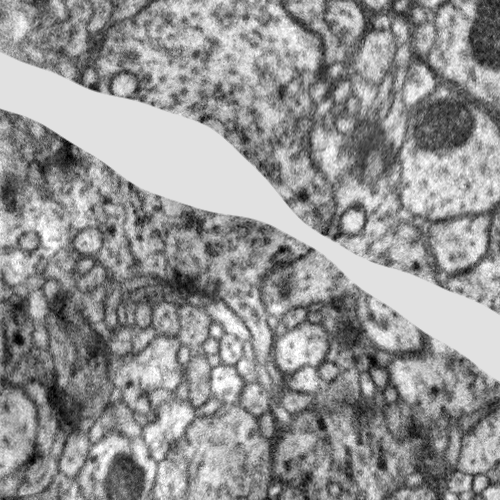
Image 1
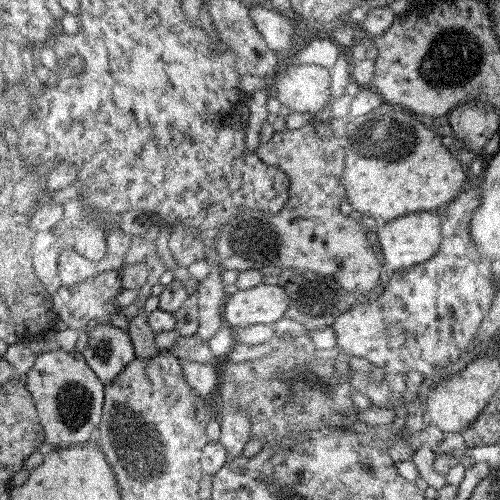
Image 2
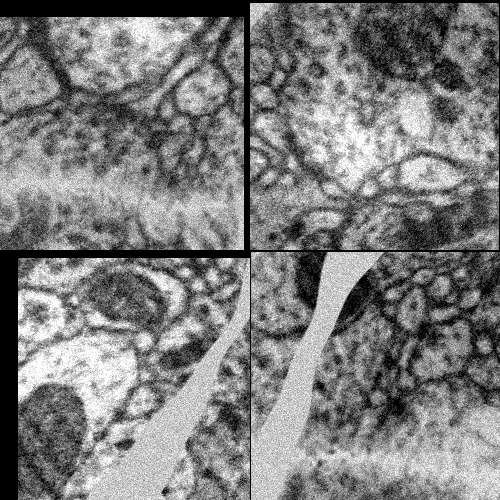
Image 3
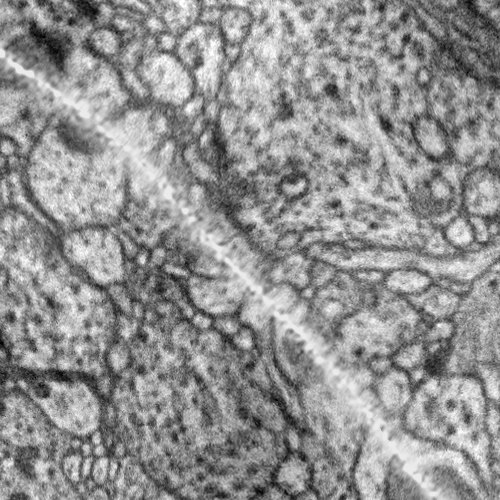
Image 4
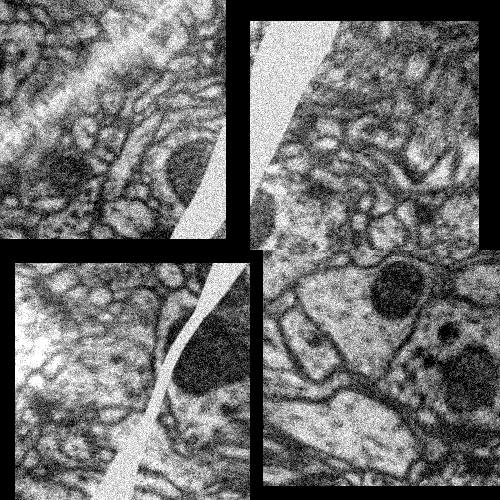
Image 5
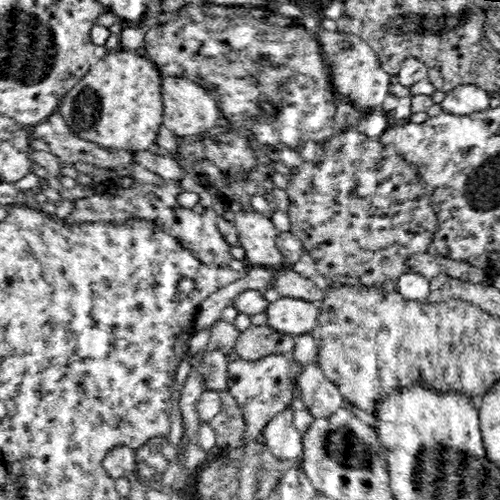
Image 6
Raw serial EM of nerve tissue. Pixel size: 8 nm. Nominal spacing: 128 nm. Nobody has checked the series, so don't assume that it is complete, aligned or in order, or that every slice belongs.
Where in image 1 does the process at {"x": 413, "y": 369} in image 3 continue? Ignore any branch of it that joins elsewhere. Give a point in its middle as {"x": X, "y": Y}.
{"x": 348, "y": 19}

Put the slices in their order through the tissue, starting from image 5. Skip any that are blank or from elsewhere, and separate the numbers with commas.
5, 2, 1, 6, 4, 3

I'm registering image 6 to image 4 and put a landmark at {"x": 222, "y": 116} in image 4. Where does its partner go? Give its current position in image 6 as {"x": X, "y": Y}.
{"x": 40, "y": 207}

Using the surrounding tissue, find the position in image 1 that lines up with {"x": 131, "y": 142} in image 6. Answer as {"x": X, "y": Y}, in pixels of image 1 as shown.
{"x": 416, "y": 190}

